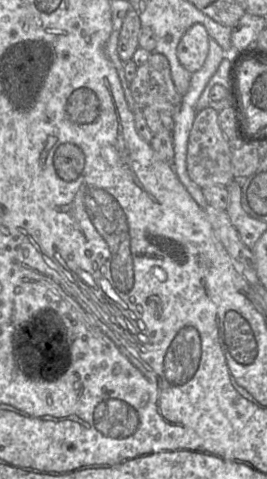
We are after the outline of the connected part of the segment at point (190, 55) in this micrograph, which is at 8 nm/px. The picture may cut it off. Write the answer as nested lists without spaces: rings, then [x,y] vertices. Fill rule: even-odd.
[[[195,24],[189,28],[177,45],[177,58],[190,73],[201,69],[209,53],[210,37],[206,28]]]

